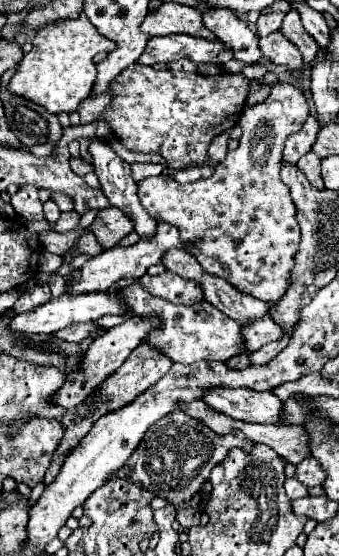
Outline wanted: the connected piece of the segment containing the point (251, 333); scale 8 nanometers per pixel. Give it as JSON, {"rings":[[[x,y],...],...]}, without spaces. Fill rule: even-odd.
{"rings":[[[262,319],[250,325],[242,327],[242,341],[246,343],[246,353],[254,353],[256,349],[260,349],[262,345],[270,343],[270,341],[278,341],[282,337],[282,329],[270,319]]]}

